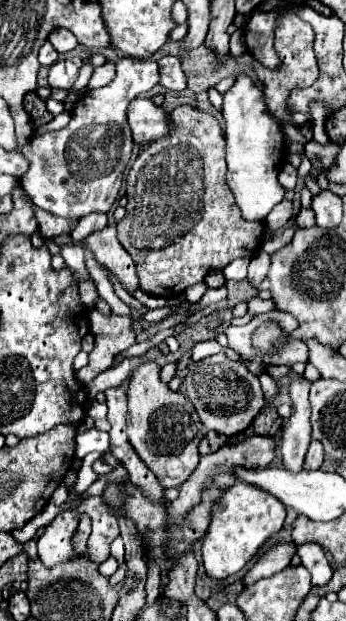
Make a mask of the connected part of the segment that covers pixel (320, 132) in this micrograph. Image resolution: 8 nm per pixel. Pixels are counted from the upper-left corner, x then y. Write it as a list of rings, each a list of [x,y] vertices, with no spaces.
[[[314,102],[310,108],[312,108],[310,114],[312,114],[312,126],[314,126],[314,140],[320,144],[330,142],[330,138],[324,134],[324,120],[326,120],[328,108],[322,102]]]

